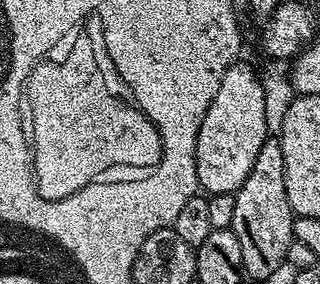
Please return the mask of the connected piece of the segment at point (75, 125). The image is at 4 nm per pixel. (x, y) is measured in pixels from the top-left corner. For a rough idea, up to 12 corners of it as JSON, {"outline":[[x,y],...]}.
{"outline":[[76,41],[26,86],[47,197],[105,166],[156,161],[162,139]]}

